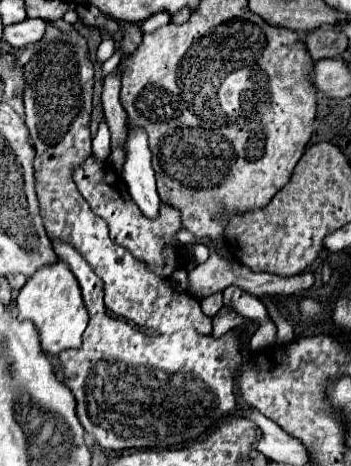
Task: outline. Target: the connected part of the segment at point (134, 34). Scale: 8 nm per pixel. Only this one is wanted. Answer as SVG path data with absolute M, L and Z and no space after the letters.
M130 23L130 25L126 25L126 29L124 29L124 37L122 37L122 45L120 45L120 53L122 53L122 59L124 57L128 57L128 55L132 55L138 47L140 47L140 43L142 43L142 23Z

